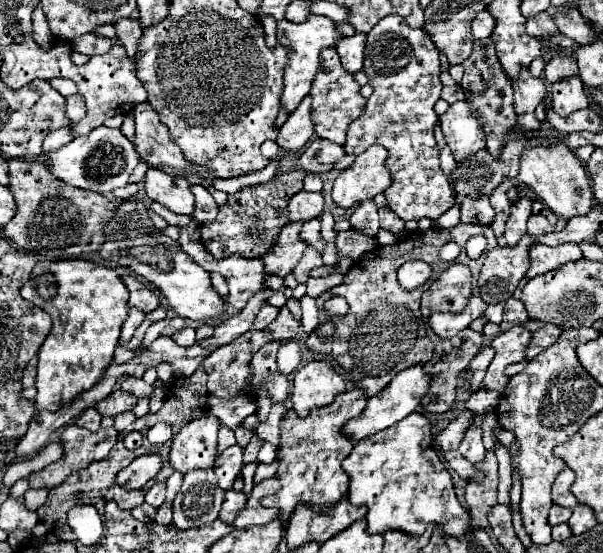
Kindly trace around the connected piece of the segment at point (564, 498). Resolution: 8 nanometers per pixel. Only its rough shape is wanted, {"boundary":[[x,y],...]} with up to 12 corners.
{"boundary":[[568,467],[560,471],[552,485],[552,501],[560,507],[574,507],[570,485],[574,471]]}

